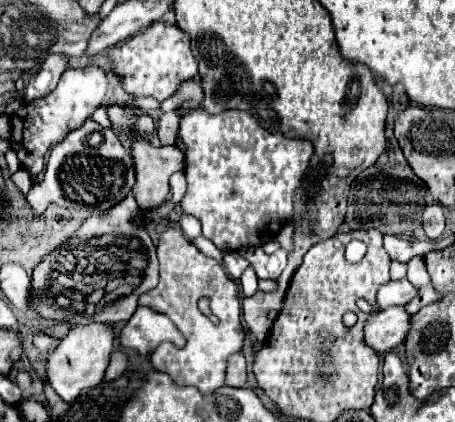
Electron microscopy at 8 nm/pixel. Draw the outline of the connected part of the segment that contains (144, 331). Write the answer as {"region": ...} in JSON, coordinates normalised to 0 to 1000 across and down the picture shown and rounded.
{"region":[[[303,727],[264,789],[268,822],[299,827],[312,841],[334,836],[338,822],[347,822],[356,808],[404,818],[404,803],[396,799],[382,765],[365,746],[352,746],[330,727]]]}

